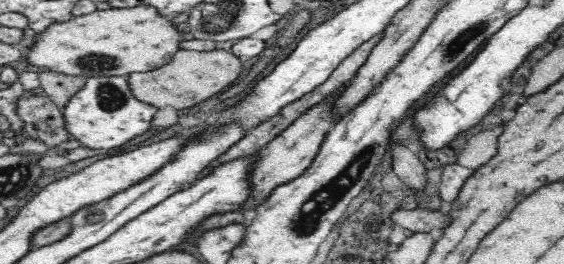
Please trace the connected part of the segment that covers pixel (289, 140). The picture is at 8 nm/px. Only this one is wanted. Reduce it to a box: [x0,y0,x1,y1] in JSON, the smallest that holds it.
[192,82,350,239]

